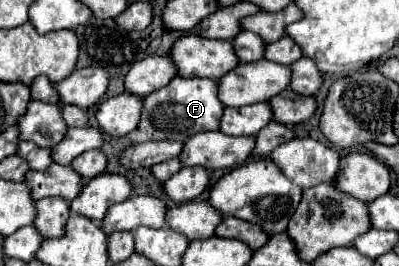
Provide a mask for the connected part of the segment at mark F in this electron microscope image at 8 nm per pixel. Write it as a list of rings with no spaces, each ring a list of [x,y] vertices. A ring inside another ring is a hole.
[[[173,78],[169,86],[155,90],[143,98],[141,118],[137,130],[143,130],[151,140],[185,142],[197,132],[217,130],[223,114],[223,104],[217,100],[217,82],[209,78]],[[173,96],[173,102],[171,102]]]

